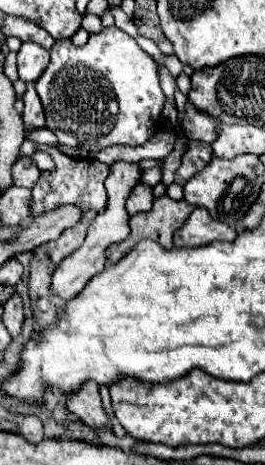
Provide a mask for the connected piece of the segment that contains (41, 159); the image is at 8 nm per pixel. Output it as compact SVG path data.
M33 153L31 155L31 159L33 159L33 163L41 169L41 171L53 171L53 167L55 167L55 161L51 159L51 155L49 153Z

